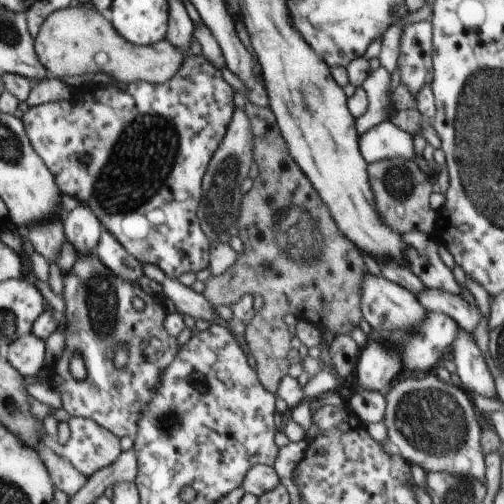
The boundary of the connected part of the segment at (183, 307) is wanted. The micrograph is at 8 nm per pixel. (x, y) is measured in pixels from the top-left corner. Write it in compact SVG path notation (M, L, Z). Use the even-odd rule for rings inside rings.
M166 277L161 284L163 294L174 302L178 313L214 323L218 316L215 306L204 295L196 293L192 287L182 285L178 279Z

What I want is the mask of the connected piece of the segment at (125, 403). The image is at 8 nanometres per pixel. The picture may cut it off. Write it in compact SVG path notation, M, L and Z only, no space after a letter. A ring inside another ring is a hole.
M94 254L87 257L78 257L77 263L73 269L69 272L68 275L63 276L64 282L64 294L62 295L66 303L66 312L64 314L65 318L65 337L66 337L66 348L61 354L58 362L51 367L51 377L50 383L58 392L61 393L61 401L64 410L69 412L71 417L84 417L85 419L90 419L107 428L109 431L112 431L119 439L126 438L129 436L134 438L137 434L137 428L140 427L141 414L149 408L149 404L155 395L155 392L161 384L161 376L164 375L165 370L173 363L173 360L176 359L177 354L182 350L182 344L178 342L178 339L175 336L172 336L169 331L165 328L165 320L168 318L168 312L165 307L154 300L154 296L147 294L139 285L139 283L131 283L130 281L122 280L118 275L114 274L109 268L106 268L105 264L102 264L100 258L96 257ZM125 345L127 348L127 353L129 354L129 360L132 360L132 372L124 372L123 370L117 369L113 363L113 357L115 352L119 347ZM72 356L80 356L84 366L86 367L87 374L86 377L82 380L74 379L74 376L70 373L68 365Z

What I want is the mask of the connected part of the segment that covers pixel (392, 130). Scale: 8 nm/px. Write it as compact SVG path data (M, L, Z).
M382 121L359 136L359 149L367 163L384 159L414 159L413 136L392 121Z

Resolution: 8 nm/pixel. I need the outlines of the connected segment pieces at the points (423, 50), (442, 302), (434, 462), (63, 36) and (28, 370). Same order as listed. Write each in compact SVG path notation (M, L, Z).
M420 21L405 26L402 33L401 51L397 67L401 70L401 83L407 86L410 94L416 98L425 84L431 84L434 76L433 60L433 28L431 21Z
M425 288L415 297L428 312L436 311L448 315L471 335L482 317L478 307L468 303L460 295Z
M425 373L424 378L406 378L393 383L384 395L386 410L383 423L387 428L387 438L394 442L400 455L411 464L421 466L426 473L448 473L466 477L486 484L484 477L484 457L481 447L482 426L478 420L478 411L472 402L470 392L463 386L447 384L438 375Z
M68 5L50 13L33 39L36 54L52 79L94 72L95 75L115 74L122 84L138 81L166 83L180 70L186 56L166 39L154 45L132 44L113 27L107 14L83 5Z
M33 332L11 342L4 353L24 378L36 377L45 366L45 341Z

